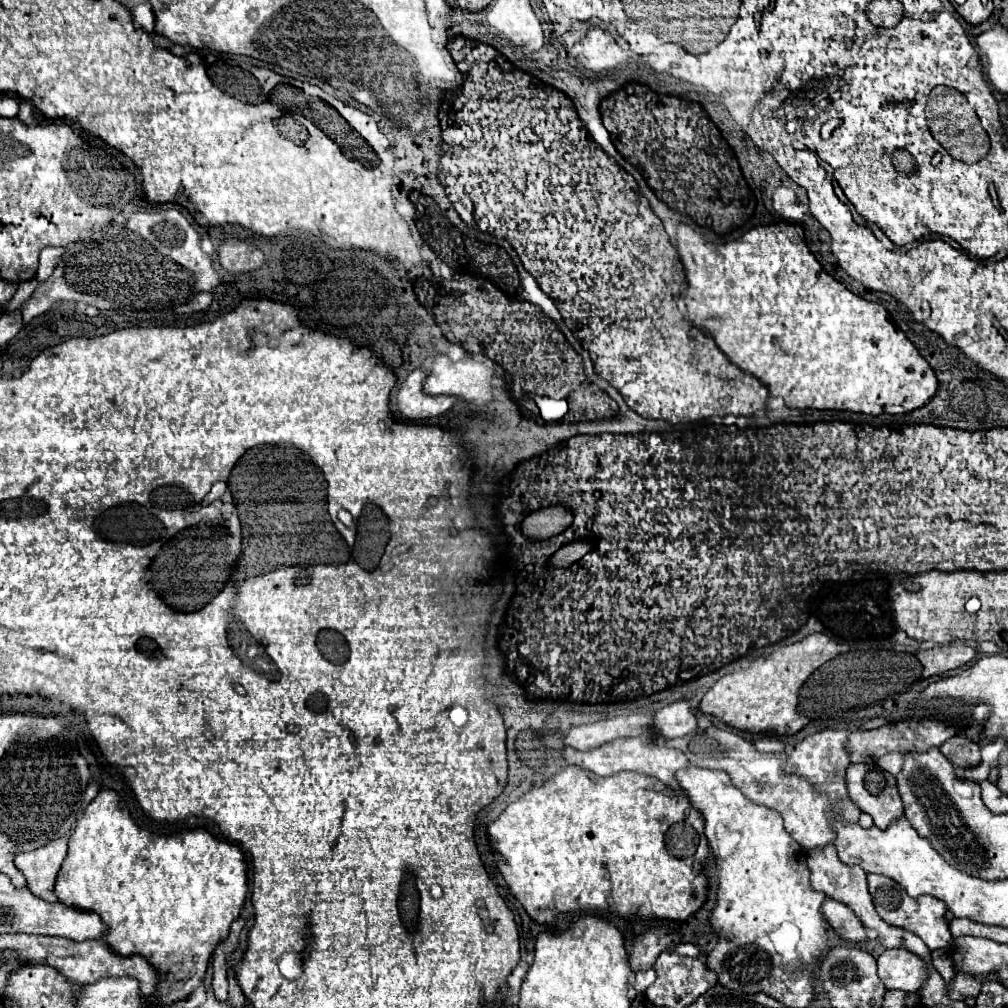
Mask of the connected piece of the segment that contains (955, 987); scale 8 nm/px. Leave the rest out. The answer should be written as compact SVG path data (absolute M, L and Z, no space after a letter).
M959 972L955 974L955 980L953 984L949 984L951 988L951 996L955 996L955 1000L963 1000L967 996L977 996L979 994L979 988L981 988L981 982L979 980L967 980L965 976L959 976Z

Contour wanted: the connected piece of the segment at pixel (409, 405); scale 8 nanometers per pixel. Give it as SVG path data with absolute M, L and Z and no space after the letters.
M413 370L401 388L397 390L397 412L411 422L421 422L447 412L455 398L453 396L427 396L421 392L423 370Z

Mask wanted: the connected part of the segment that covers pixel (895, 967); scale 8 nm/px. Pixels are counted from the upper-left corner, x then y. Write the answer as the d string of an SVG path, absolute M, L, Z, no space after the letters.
M885 950L877 958L877 966L879 978L887 990L913 992L923 982L923 968L919 968L919 958L911 956L907 950Z

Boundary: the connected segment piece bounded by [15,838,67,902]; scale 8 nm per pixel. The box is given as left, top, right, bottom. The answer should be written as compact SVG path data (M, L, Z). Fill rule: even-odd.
M67 838L53 840L33 852L23 852L15 856L17 870L25 876L27 888L47 902L55 902L57 896L53 892L57 872L67 854Z

